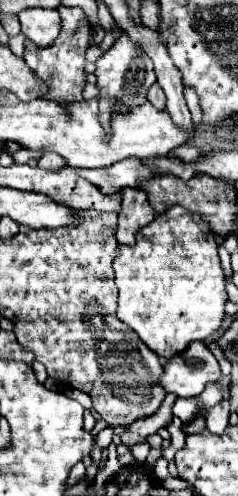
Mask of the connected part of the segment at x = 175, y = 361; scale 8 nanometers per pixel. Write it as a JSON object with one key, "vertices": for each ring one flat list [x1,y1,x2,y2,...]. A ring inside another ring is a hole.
{"vertices":[[192,341,186,351,166,359,160,387,178,397,196,397,206,383,214,383,220,377,220,365,206,343]]}

